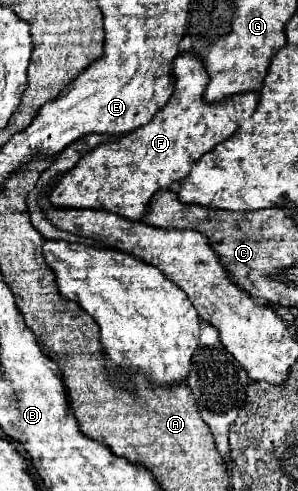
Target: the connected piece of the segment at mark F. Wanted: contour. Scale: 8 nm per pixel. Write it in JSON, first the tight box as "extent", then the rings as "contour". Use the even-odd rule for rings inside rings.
{"extent":[49,54,259,218],"contour":[[[179,54],[173,60],[173,76],[175,92],[151,122],[129,132],[121,140],[99,144],[87,152],[75,168],[61,176],[49,194],[55,208],[97,208],[123,218],[143,218],[157,190],[187,176],[195,160],[211,152],[219,142],[225,142],[257,108],[259,96],[255,92],[235,94],[221,102],[207,104],[203,92],[209,76],[201,60],[193,54]]]}

